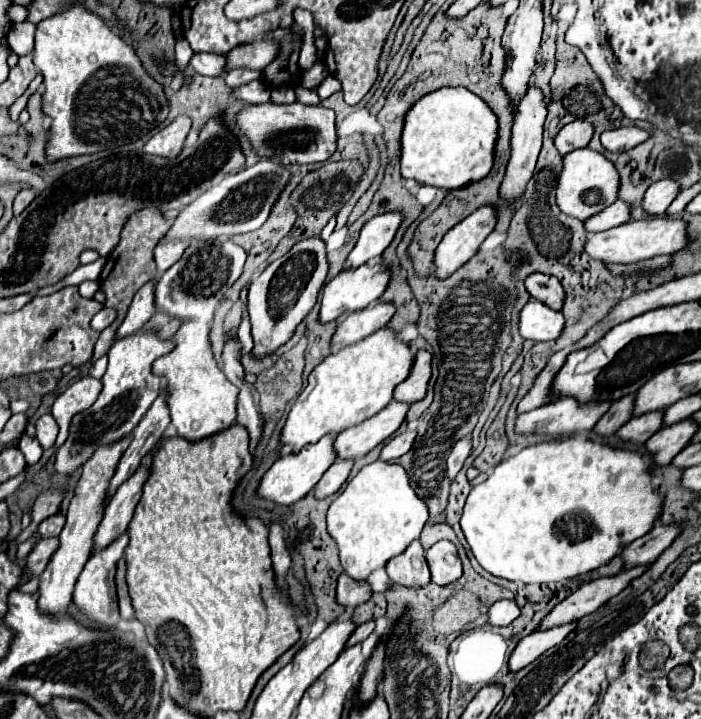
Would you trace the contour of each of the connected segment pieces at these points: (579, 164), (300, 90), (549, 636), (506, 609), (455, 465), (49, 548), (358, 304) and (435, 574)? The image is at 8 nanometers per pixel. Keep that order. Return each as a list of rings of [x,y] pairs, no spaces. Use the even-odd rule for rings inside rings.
[[[577,149],[563,157],[563,173],[557,183],[557,205],[565,215],[587,221],[589,217],[601,213],[605,207],[613,205],[619,199],[619,173],[615,163],[605,159],[605,155],[593,149]]]
[[[301,86],[294,87],[297,96],[297,101],[305,105],[318,105],[321,100],[314,89],[305,89]]]
[[[571,621],[567,625],[557,625],[553,629],[545,629],[545,631],[535,631],[529,637],[521,639],[519,645],[515,647],[511,659],[509,659],[509,669],[511,671],[519,671],[525,665],[529,665],[531,661],[535,661],[539,655],[543,655],[547,649],[559,645],[573,629],[575,629],[577,621]]]
[[[497,601],[489,609],[489,623],[491,625],[509,625],[521,615],[521,609],[515,601]]]
[[[463,439],[453,447],[453,451],[451,451],[449,459],[447,459],[447,473],[449,473],[451,479],[455,479],[455,475],[461,471],[463,463],[465,463],[465,459],[469,455],[471,455],[471,441],[469,439]]]
[[[57,537],[39,539],[37,547],[35,547],[35,549],[31,551],[31,555],[27,557],[27,571],[29,571],[31,575],[39,577],[39,575],[45,571],[51,555],[57,551],[57,545],[59,545],[59,539],[57,539]]]
[[[371,261],[355,269],[343,269],[335,279],[325,283],[323,287],[323,301],[321,301],[321,311],[319,311],[321,323],[343,319],[347,313],[369,307],[383,295],[383,291],[389,285],[389,279],[391,279],[391,267],[385,265],[383,261]]]
[[[451,541],[435,543],[425,551],[425,557],[431,571],[431,583],[445,587],[461,577],[461,559]]]

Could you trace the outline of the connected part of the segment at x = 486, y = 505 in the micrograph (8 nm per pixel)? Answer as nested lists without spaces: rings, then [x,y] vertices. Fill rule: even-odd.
[[[571,435],[525,447],[517,455],[503,459],[483,483],[471,489],[463,509],[461,529],[475,559],[487,573],[509,581],[543,585],[575,579],[607,565],[629,543],[653,529],[655,521],[661,517],[661,507],[661,489],[653,483],[641,451],[619,449]],[[585,509],[589,509],[589,537],[577,537],[577,541],[565,537],[557,525],[561,525],[569,513],[581,517]]]

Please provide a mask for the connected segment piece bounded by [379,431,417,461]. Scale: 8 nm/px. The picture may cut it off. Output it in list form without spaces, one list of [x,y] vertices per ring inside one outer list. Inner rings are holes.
[[[405,431],[401,435],[397,435],[395,439],[391,439],[383,451],[381,451],[381,461],[393,461],[393,459],[399,459],[401,455],[405,455],[411,447],[413,447],[413,441],[415,441],[417,433],[415,431]]]

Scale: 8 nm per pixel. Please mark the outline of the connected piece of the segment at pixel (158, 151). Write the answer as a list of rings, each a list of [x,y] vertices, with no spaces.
[[[187,115],[175,117],[167,127],[163,127],[159,133],[155,133],[143,147],[149,155],[163,155],[163,157],[177,157],[183,149],[183,141],[191,129],[191,119]]]

